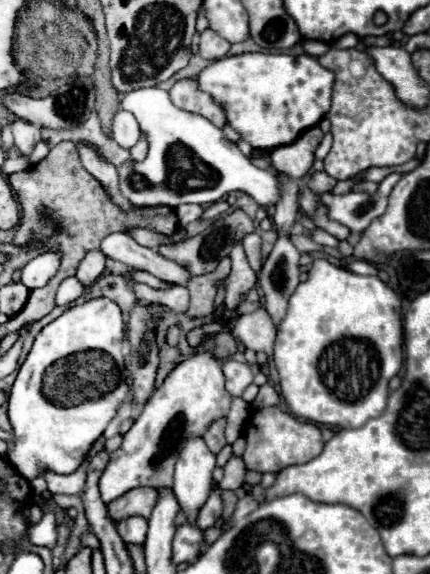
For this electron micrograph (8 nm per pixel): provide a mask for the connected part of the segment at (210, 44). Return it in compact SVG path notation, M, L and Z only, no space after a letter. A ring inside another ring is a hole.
M204 30L200 34L200 42L198 42L198 54L206 60L220 60L228 54L230 50L230 42L220 38L220 34L216 34L214 30Z

